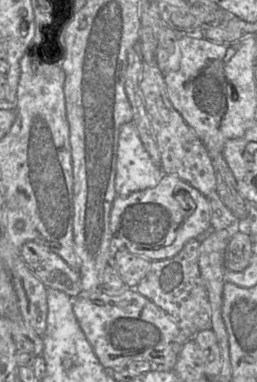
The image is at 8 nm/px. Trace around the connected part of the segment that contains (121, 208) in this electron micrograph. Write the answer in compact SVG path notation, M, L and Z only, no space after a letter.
M164 174L154 188L118 196L110 214L111 242L115 250L125 250L150 261L172 258L187 242L211 226L209 200L174 174Z

